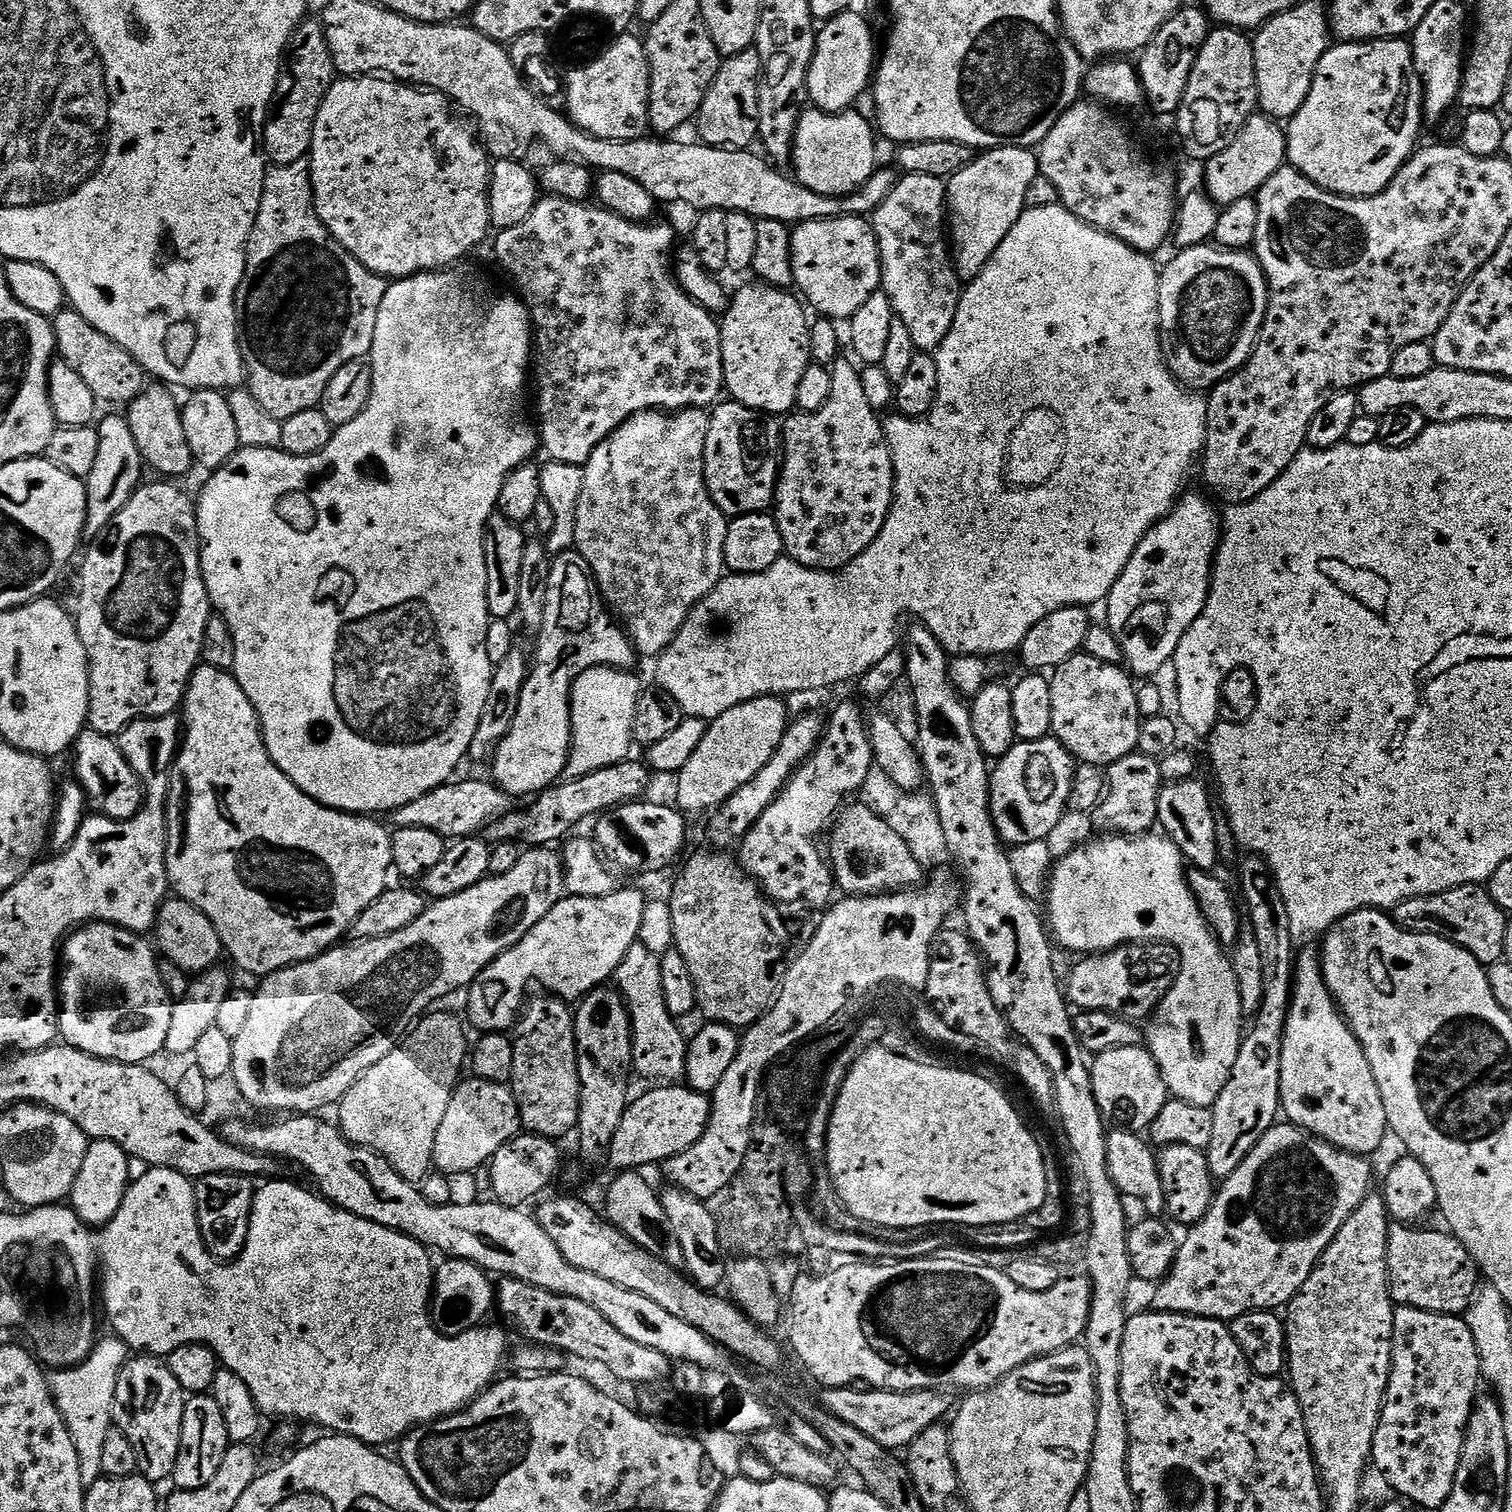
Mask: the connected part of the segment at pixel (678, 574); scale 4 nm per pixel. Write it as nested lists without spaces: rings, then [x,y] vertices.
[[[682,408],[671,414],[663,410],[640,412],[637,416],[631,416],[618,431],[607,436],[582,466],[584,477],[582,478],[582,494],[578,498],[576,511],[575,547],[580,548],[579,559],[584,561],[603,603],[614,613],[615,619],[627,632],[633,649],[641,657],[659,658],[663,652],[666,652],[672,645],[673,638],[679,634],[684,623],[688,621],[688,615],[691,614],[692,609],[697,607],[701,600],[705,600],[726,575],[724,547],[730,520],[725,516],[724,511],[712,501],[704,481],[704,447],[708,433],[708,417],[709,413],[703,408]]]

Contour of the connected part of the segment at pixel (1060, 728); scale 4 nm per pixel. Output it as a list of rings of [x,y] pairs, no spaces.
[[[1077,654],[1055,669],[1050,679],[1052,682],[1050,698],[1054,702],[1051,735],[1060,740],[1062,746],[1066,746],[1069,754],[1080,764],[1107,766],[1131,756],[1139,749],[1142,713],[1138,710],[1137,685],[1120,664],[1107,664],[1093,656]]]

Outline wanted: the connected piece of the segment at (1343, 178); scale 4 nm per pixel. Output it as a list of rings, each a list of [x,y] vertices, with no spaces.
[[[1393,38],[1390,40],[1365,40],[1363,42],[1340,42],[1329,47],[1322,59],[1316,64],[1316,72],[1312,76],[1312,85],[1308,91],[1306,102],[1287,121],[1286,135],[1288,137],[1287,163],[1296,168],[1306,179],[1324,188],[1328,192],[1337,192],[1340,196],[1373,196],[1380,192],[1398,174],[1398,170],[1404,165],[1413,152],[1417,151],[1416,139],[1420,136],[1420,124],[1422,125],[1422,109],[1424,107],[1424,94],[1420,82],[1420,76],[1412,61],[1412,46],[1407,39]]]

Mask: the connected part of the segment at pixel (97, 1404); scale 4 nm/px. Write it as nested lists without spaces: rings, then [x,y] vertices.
[[[123,1340],[95,1341],[94,1347],[88,1353],[87,1360],[81,1360],[75,1366],[69,1366],[55,1373],[51,1377],[52,1394],[56,1397],[56,1404],[64,1416],[66,1426],[74,1438],[74,1446],[78,1450],[80,1469],[85,1485],[92,1484],[101,1479],[102,1473],[102,1446],[106,1442],[106,1434],[113,1427],[112,1403],[116,1379],[120,1370],[130,1359],[130,1349]]]

